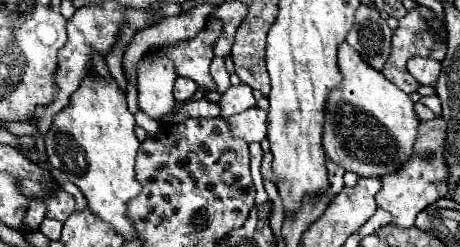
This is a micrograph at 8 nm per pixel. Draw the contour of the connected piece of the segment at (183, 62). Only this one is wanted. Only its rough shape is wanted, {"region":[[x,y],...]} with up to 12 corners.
{"region":[[212,21],[194,39],[158,51],[178,75],[212,89],[212,47],[222,25]]}

